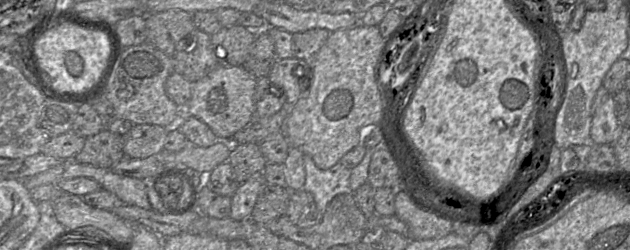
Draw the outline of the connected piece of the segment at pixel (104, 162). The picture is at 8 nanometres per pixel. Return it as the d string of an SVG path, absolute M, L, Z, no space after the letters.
M103 129L85 139L84 147L74 160L94 167L111 169L124 157L123 136Z

